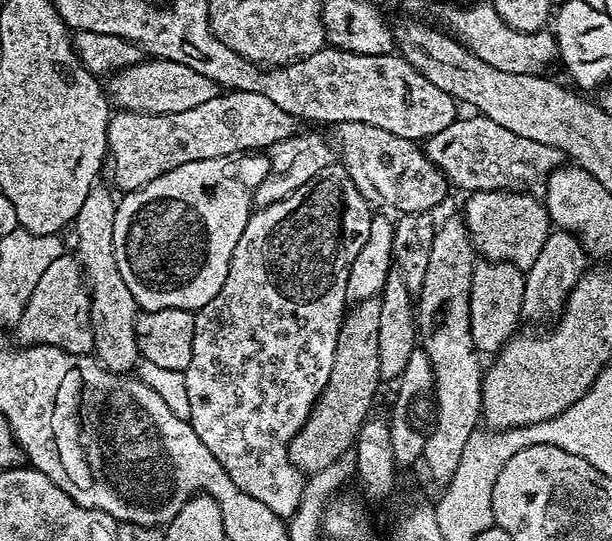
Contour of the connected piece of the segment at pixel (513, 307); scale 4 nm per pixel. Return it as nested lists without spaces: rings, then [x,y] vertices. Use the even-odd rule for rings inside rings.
[[[482,260],[473,270],[469,292],[469,327],[478,354],[496,355],[518,332],[517,321],[522,320],[525,274],[505,261]]]

